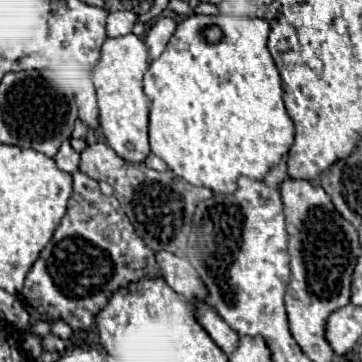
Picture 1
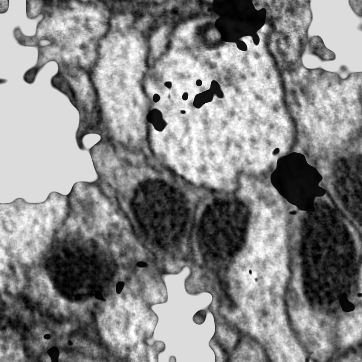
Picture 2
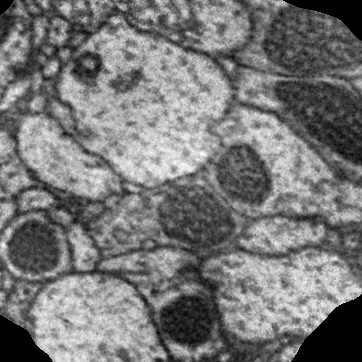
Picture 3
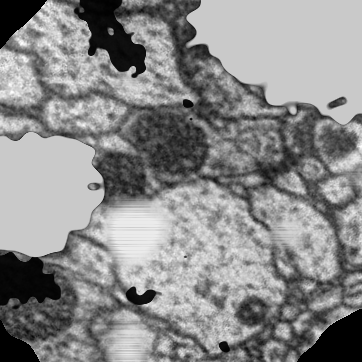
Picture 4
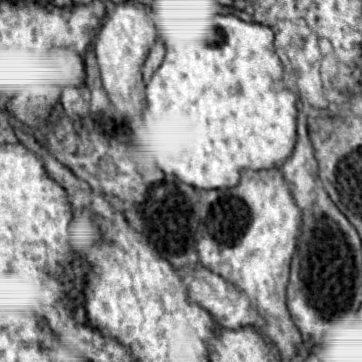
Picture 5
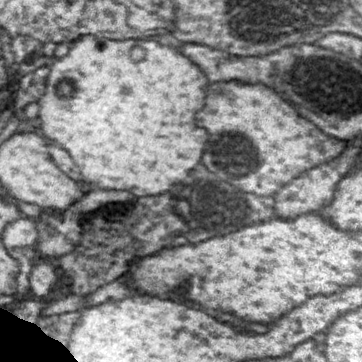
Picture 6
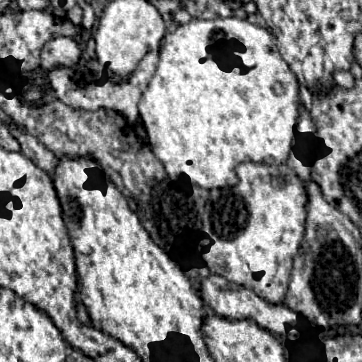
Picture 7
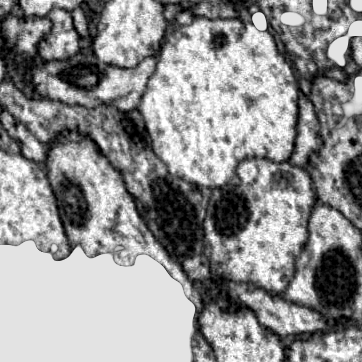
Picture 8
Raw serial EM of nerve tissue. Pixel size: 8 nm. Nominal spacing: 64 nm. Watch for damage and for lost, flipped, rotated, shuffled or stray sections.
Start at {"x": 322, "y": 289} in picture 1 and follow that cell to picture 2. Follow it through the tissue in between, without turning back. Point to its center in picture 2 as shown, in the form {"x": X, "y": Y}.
{"x": 326, "y": 247}

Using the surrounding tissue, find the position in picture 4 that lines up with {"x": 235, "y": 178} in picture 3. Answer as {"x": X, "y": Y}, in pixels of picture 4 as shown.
{"x": 127, "y": 175}

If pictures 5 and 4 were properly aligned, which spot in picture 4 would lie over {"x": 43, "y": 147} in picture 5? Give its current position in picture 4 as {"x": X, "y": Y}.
{"x": 308, "y": 117}

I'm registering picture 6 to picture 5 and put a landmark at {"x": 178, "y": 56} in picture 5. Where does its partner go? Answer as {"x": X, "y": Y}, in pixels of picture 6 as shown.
{"x": 67, "y": 130}

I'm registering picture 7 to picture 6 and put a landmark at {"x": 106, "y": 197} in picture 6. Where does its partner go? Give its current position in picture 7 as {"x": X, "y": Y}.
{"x": 134, "y": 120}

